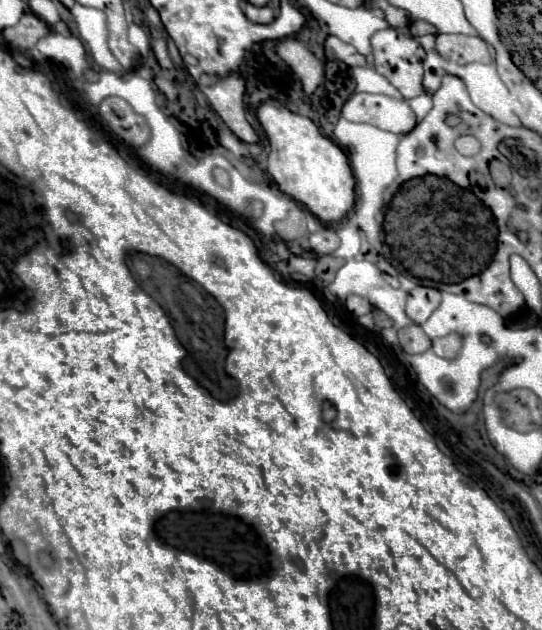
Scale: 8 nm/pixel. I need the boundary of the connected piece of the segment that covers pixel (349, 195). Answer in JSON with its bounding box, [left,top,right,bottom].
[256,102,355,224]

